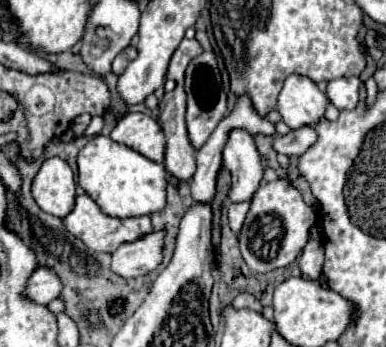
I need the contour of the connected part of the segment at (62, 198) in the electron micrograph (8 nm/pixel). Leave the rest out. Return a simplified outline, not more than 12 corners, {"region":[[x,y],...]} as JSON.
{"region":[[46,158],[32,180],[44,212],[64,218],[76,198],[70,166]]}

